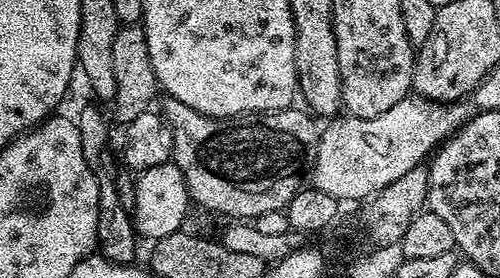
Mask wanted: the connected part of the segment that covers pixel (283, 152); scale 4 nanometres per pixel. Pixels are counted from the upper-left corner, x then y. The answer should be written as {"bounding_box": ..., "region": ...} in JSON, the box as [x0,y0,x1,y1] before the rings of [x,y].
{"bounding_box":[160,95,319,221],"region":[[[166,95],[163,100],[160,114],[172,133],[172,162],[180,169],[191,200],[197,206],[199,203],[210,211],[231,215],[229,218],[234,221],[254,221],[264,213],[285,212],[292,197],[296,197],[303,186],[303,176],[301,179],[298,174],[302,170],[303,174],[313,164],[318,148],[319,128],[314,128],[315,120],[305,110],[287,109],[249,117],[213,119],[204,113],[196,113],[196,109],[184,105],[184,101],[176,101],[171,95]]]}

